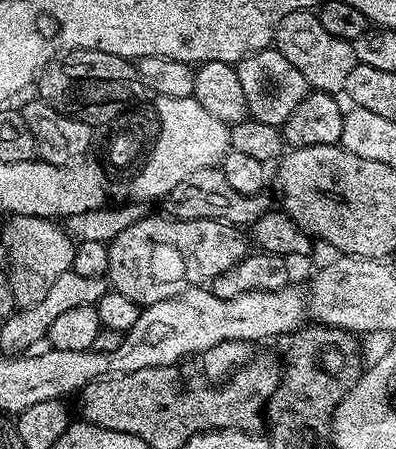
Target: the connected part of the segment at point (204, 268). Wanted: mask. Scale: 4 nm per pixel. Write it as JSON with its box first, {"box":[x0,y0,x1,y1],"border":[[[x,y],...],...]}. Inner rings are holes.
{"box":[107,212,247,307],"border":[[[161,212],[153,216],[131,224],[107,246],[108,285],[139,307],[159,304],[159,300],[212,283],[213,278],[227,272],[247,254],[244,240],[237,235],[240,233],[218,219],[183,220]]]}

